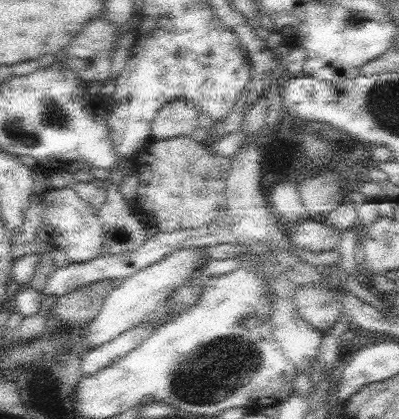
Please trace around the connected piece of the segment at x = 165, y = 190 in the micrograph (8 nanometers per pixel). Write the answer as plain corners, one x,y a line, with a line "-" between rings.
178,136
164,142
146,142
132,158
130,168
140,174
134,214
156,232
178,232
224,220
224,186
230,174
230,158
210,156
208,146
196,136

